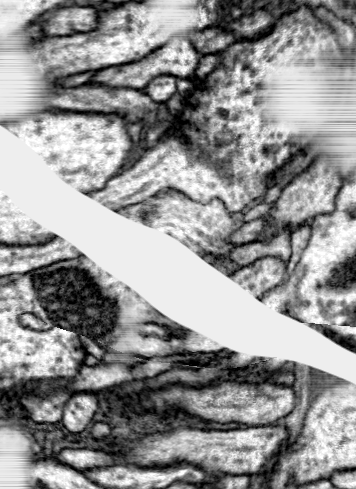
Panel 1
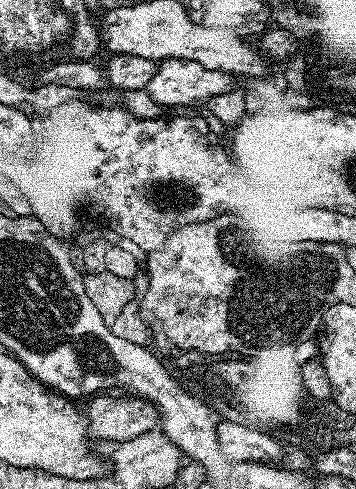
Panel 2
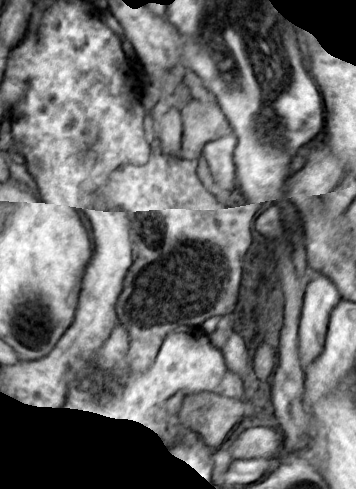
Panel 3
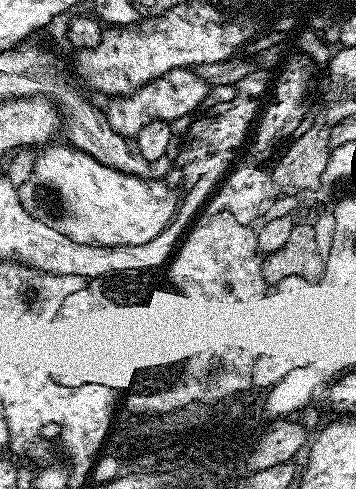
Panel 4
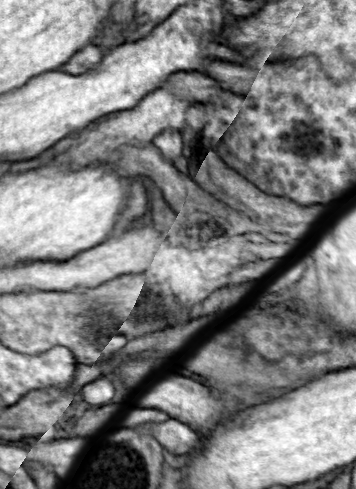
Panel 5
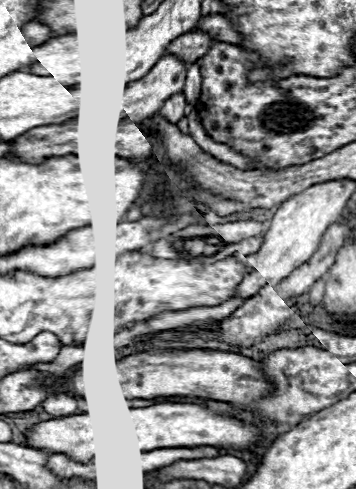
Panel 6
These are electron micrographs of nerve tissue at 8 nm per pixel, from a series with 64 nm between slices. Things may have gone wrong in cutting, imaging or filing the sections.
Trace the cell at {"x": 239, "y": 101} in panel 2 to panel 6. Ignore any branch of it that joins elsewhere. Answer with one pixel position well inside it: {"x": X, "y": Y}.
{"x": 174, "y": 109}

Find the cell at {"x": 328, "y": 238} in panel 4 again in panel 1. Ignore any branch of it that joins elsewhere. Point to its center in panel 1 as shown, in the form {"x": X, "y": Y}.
{"x": 299, "y": 239}

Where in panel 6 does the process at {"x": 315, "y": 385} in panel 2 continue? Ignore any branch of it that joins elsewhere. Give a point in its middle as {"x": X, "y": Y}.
{"x": 60, "y": 405}

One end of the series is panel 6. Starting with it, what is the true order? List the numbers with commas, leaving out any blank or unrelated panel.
6, 5, 1, 4, 3, 2

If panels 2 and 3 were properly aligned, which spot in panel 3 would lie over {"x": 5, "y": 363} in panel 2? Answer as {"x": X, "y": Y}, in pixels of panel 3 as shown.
{"x": 316, "y": 62}

